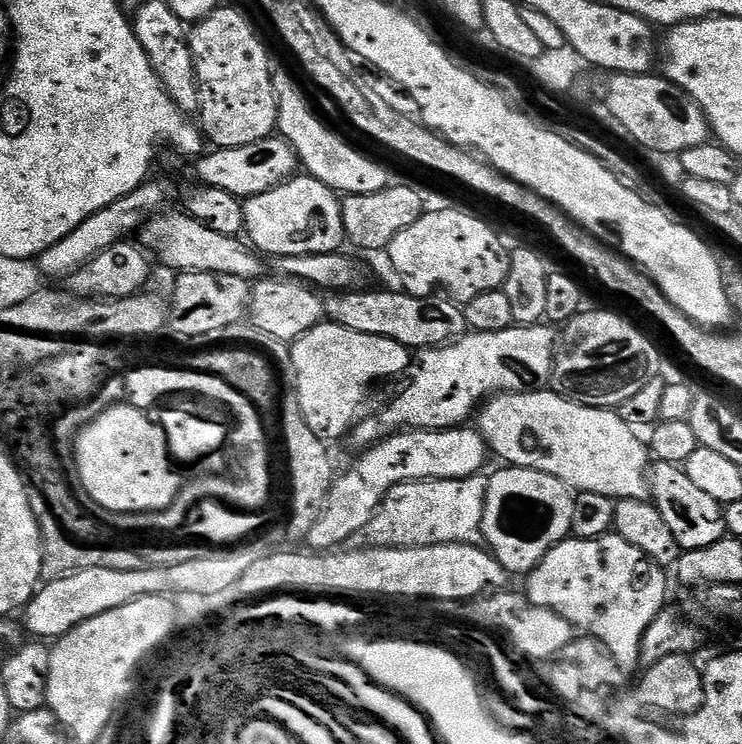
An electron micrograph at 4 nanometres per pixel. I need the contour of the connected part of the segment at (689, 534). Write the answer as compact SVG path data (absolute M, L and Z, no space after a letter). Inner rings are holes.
M656 460L650 468L650 499L656 505L658 514L666 521L666 526L674 534L681 552L702 550L726 535L724 505L714 502L695 482L686 478L683 467L679 464Z

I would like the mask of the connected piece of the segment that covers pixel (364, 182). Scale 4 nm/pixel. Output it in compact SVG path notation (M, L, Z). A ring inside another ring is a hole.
M277 71L273 75L278 118L276 127L279 135L294 151L299 167L318 182L330 186L333 192L344 196L354 194L378 194L389 187L388 172L376 160L363 156L356 148L351 148L340 136L335 136L318 117L312 113L310 105L304 101L302 93L296 89L292 76L288 72Z

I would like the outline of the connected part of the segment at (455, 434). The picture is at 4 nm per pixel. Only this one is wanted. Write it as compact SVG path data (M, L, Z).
M472 426L455 428L414 428L393 432L378 443L365 447L364 452L344 473L337 475L332 481L332 489L328 491L328 501L320 512L318 522L314 522L314 530L310 530L306 541L309 549L323 554L329 550L339 549L351 536L363 533L366 522L374 518L378 506L386 498L386 494L394 486L404 484L408 480L457 480L470 478L483 473L484 463L490 460L490 449L487 442L480 437Z

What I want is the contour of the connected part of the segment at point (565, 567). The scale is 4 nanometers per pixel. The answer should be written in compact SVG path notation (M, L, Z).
M609 534L599 536L593 540L577 540L569 538L562 541L561 544L555 544L547 554L542 558L542 562L537 568L527 573L528 589L526 595L528 600L534 606L545 608L551 612L557 612L566 622L572 624L573 629L579 630L585 637L592 637L600 644L600 646L617 661L623 665L625 669L636 668L640 662L640 643L642 642L642 634L646 634L646 626L650 626L650 622L654 622L654 618L662 611L665 611L664 595L668 592L668 580L664 577L665 569L661 565L655 564L650 558L646 558L646 554L642 554L642 550L638 550L638 546L630 546L630 542L623 540L621 536Z

